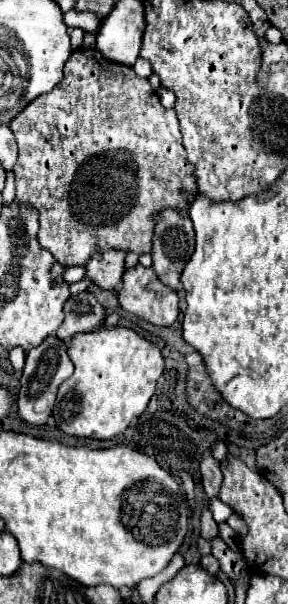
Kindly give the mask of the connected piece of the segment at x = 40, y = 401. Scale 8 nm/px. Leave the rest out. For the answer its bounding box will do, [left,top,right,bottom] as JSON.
[18,337,74,425]

